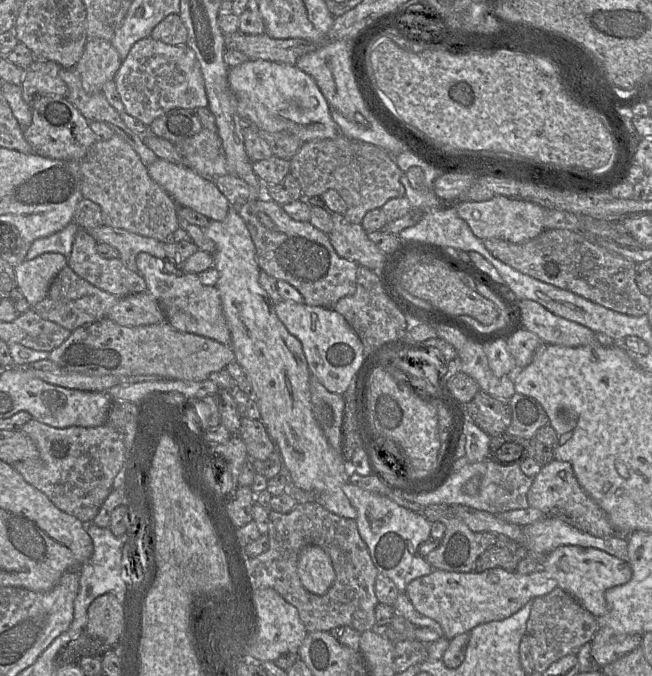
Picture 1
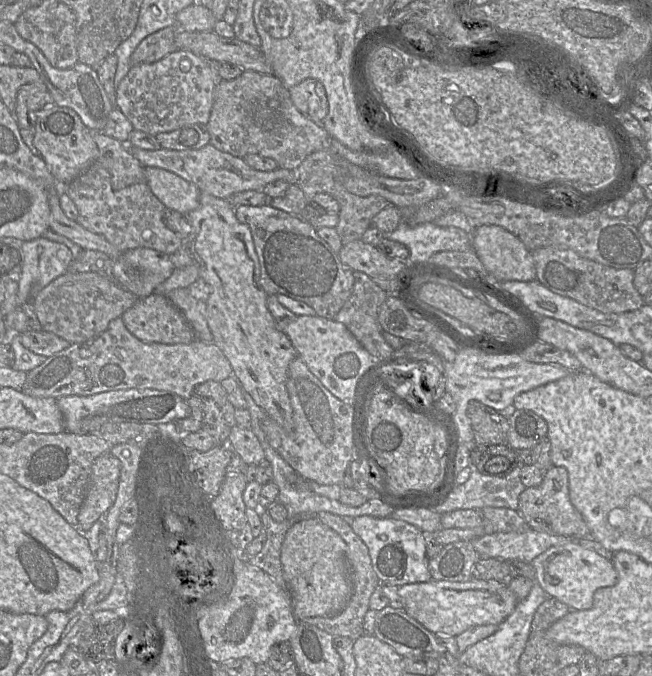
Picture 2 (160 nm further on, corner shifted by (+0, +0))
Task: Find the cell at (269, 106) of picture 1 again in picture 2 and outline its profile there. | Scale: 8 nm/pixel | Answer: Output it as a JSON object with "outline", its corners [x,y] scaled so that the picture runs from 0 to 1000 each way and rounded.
{"outline":[[[472,115],[443,132],[445,145],[454,160],[472,176],[494,185],[503,167],[503,148],[495,124]]]}

